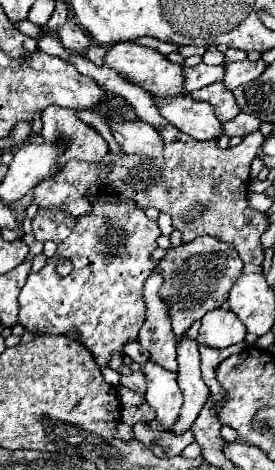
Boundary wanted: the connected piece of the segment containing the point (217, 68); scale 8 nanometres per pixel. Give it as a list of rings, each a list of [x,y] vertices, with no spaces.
[[[200,63],[196,67],[186,67],[184,69],[184,89],[186,93],[192,93],[196,89],[202,89],[206,85],[212,85],[216,81],[222,81],[224,77],[224,65],[206,65],[206,63]]]

